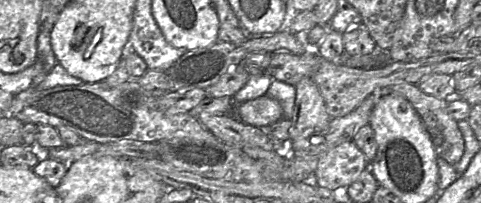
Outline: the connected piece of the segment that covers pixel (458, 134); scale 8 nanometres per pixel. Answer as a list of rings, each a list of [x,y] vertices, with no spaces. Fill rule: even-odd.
[[[398,83],[386,89],[403,96],[415,108],[430,134],[437,158],[456,164],[465,149],[464,138],[458,121],[447,111],[448,101],[428,95],[417,84]]]

